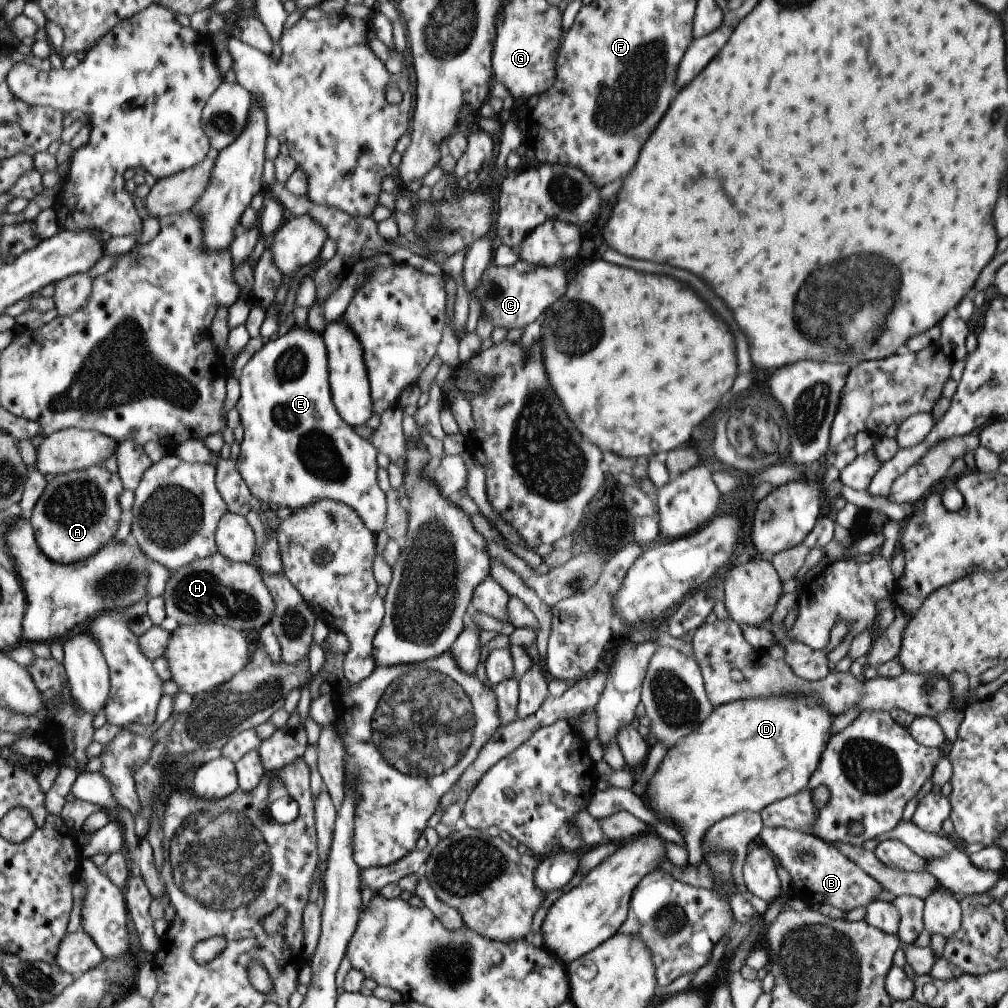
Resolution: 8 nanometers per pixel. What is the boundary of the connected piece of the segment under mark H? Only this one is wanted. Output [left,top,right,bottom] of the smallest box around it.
[163,552,274,636]

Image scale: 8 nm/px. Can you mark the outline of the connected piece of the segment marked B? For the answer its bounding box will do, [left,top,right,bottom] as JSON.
[758,827,882,912]

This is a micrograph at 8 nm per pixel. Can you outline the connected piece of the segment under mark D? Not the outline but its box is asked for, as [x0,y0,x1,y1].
[641,697,833,865]

